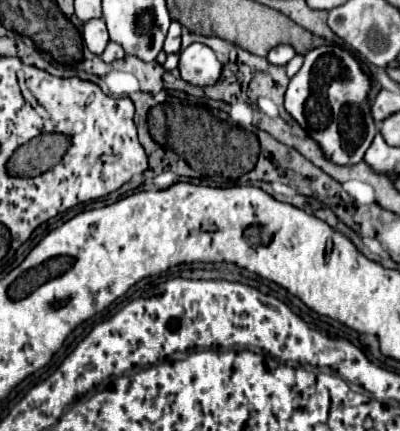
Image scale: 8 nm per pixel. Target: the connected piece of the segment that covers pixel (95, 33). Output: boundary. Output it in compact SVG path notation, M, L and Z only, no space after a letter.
M91 19L89 23L83 25L83 41L87 49L95 55L103 55L107 43L109 43L109 33L105 27L103 19Z

